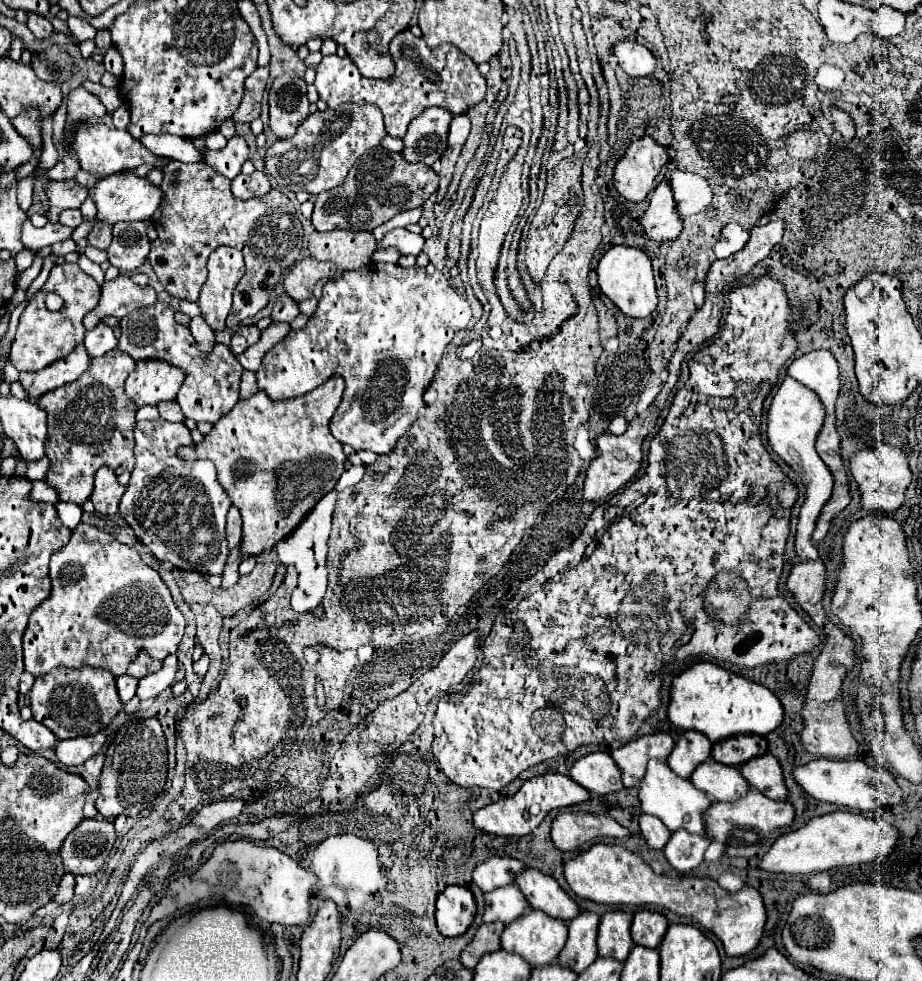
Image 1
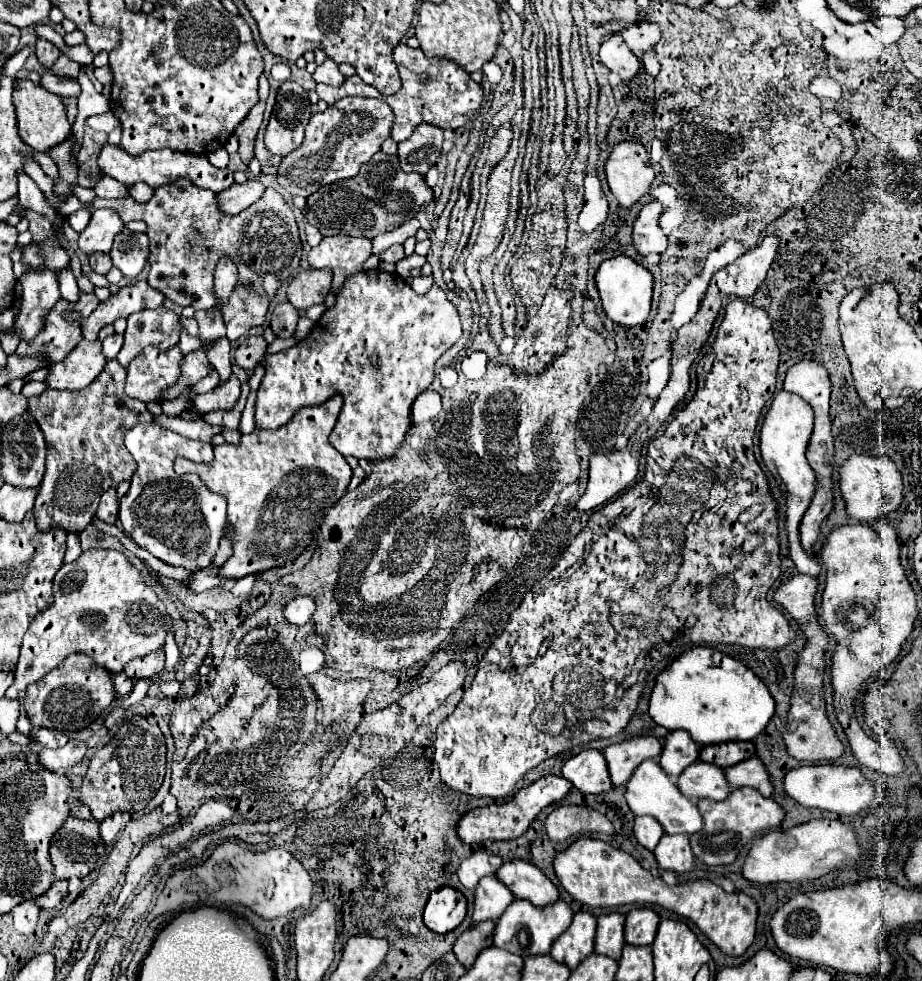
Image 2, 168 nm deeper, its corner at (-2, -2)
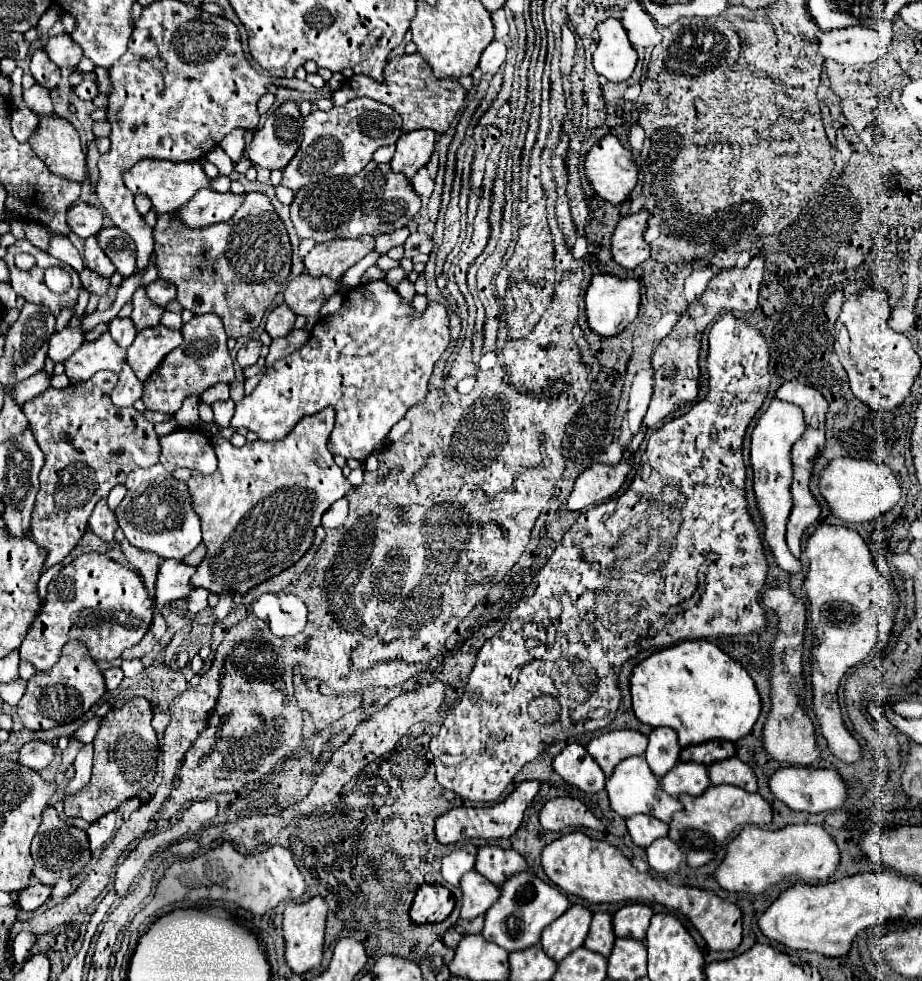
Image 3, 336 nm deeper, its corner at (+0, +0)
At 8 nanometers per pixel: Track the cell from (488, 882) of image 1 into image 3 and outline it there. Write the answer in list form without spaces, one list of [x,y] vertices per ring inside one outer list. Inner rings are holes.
[[[464,846],[460,850],[454,850],[452,854],[442,858],[442,876],[448,884],[458,886],[462,876],[470,870],[474,870],[478,848],[476,846]]]

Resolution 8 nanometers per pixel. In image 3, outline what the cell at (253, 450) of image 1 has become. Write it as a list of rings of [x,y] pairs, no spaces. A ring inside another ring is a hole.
[[[328,406],[318,414],[302,418],[286,438],[278,442],[248,442],[244,448],[234,448],[220,434],[211,442],[218,458],[218,470],[214,474],[202,474],[190,468],[174,470],[174,478],[184,480],[190,488],[194,510],[202,518],[202,536],[208,546],[208,558],[198,566],[192,576],[192,586],[206,588],[210,592],[248,592],[256,584],[280,574],[296,564],[312,546],[314,528],[320,524],[322,514],[352,488],[342,468],[336,466],[332,452],[326,448],[328,436],[334,428],[334,408]]]

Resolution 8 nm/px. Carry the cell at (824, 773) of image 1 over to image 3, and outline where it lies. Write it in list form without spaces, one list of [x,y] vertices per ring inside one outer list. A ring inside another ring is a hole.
[[[802,766],[778,768],[770,778],[770,790],[788,808],[798,812],[836,810],[848,800],[848,786],[834,768],[802,768]]]

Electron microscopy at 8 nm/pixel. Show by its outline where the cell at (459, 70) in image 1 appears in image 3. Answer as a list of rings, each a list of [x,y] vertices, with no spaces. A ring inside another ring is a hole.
[[[402,54],[402,56],[394,56],[388,62],[386,76],[384,76],[382,84],[378,84],[370,76],[356,76],[354,74],[352,78],[348,78],[342,84],[342,88],[338,88],[332,94],[330,100],[332,100],[334,106],[342,106],[342,104],[346,104],[352,98],[368,96],[372,100],[384,102],[390,108],[394,108],[402,116],[402,130],[404,132],[430,128],[430,130],[442,134],[442,132],[448,130],[452,120],[464,108],[466,94],[468,92],[462,88],[462,84],[456,78],[446,78],[446,80],[434,78],[430,64],[420,54]]]

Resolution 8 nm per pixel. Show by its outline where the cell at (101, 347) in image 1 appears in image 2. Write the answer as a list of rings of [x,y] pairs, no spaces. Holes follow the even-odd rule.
[[[112,334],[112,336],[108,336],[104,342],[102,342],[102,352],[104,352],[104,356],[106,358],[116,358],[118,356],[118,352],[120,352],[120,348],[122,348],[122,344],[124,344],[124,336],[122,334]]]

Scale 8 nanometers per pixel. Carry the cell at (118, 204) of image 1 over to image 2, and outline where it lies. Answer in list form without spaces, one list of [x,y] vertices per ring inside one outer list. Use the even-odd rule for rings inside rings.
[[[96,210],[90,224],[80,232],[80,252],[90,254],[108,254],[112,248],[114,236],[122,230],[122,220],[114,210]]]

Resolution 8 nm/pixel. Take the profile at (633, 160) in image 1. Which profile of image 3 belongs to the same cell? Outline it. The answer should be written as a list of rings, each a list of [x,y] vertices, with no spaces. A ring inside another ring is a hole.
[[[614,134],[604,136],[588,152],[584,168],[596,194],[612,204],[622,204],[638,184],[634,156]]]

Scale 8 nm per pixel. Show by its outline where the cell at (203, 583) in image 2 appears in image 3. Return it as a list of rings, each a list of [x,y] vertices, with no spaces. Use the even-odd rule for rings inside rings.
[[[166,560],[158,570],[156,580],[156,606],[162,608],[168,602],[186,598],[192,592],[190,578],[196,568],[184,562]]]

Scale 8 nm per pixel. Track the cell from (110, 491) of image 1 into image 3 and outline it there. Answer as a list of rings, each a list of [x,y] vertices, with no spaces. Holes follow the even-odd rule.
[[[100,500],[88,520],[88,528],[100,536],[102,540],[106,542],[112,542],[114,540],[114,532],[118,530],[118,522],[116,522],[116,516],[114,512],[108,508],[108,502],[106,500]]]

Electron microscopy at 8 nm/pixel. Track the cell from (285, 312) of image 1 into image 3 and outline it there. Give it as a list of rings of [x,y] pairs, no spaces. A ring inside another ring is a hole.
[[[280,304],[280,306],[276,306],[276,308],[268,314],[268,318],[266,318],[266,332],[268,332],[272,338],[288,336],[290,330],[294,328],[294,320],[296,320],[296,314],[290,310],[290,306]]]

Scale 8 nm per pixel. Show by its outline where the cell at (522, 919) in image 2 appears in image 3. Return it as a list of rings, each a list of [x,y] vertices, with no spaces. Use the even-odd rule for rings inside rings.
[[[520,872],[512,876],[500,890],[502,890],[500,900],[486,912],[486,924],[482,936],[506,948],[508,952],[538,946],[542,930],[570,908],[568,898],[558,888],[542,882],[532,872]]]

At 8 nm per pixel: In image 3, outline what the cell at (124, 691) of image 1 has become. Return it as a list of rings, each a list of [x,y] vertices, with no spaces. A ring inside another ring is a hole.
[[[108,668],[108,670],[104,672],[104,678],[106,678],[106,688],[108,688],[108,690],[116,690],[116,688],[120,686],[124,674],[122,674],[120,668]]]

